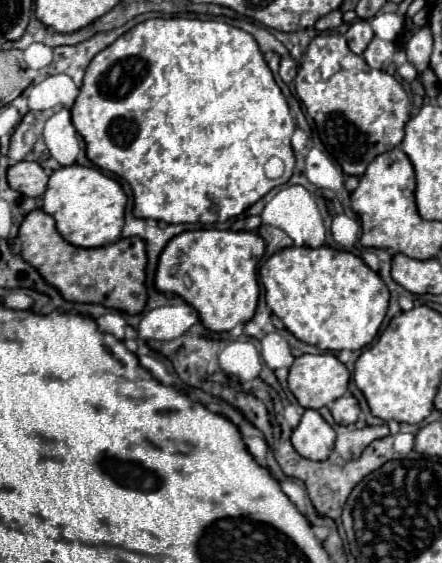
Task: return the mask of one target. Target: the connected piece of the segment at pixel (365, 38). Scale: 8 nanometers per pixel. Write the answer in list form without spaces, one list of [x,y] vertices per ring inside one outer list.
[[[356,20],[346,32],[348,46],[350,46],[350,50],[354,54],[362,54],[372,38],[374,38],[374,32],[372,32],[372,28],[370,28],[370,24],[366,20]]]

